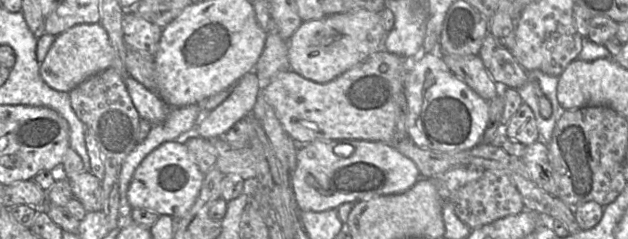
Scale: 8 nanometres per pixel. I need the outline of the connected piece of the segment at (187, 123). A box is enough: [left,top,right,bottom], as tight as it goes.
[120,105,203,219]

